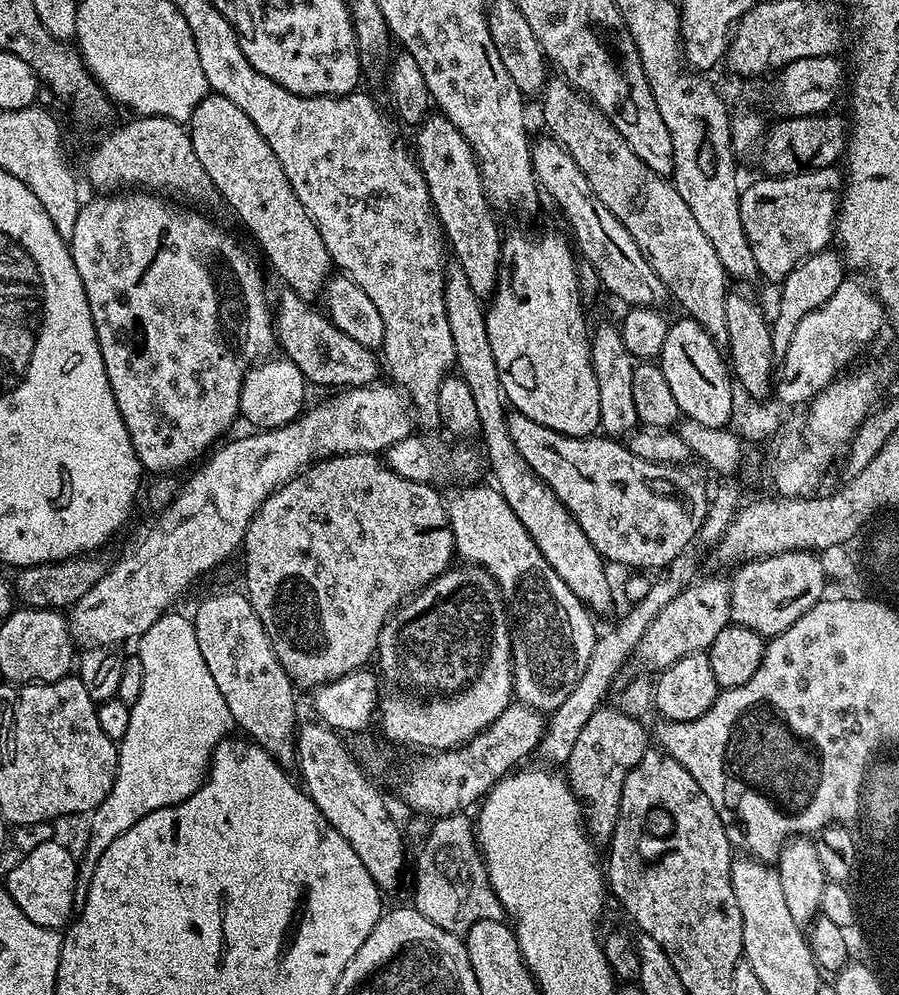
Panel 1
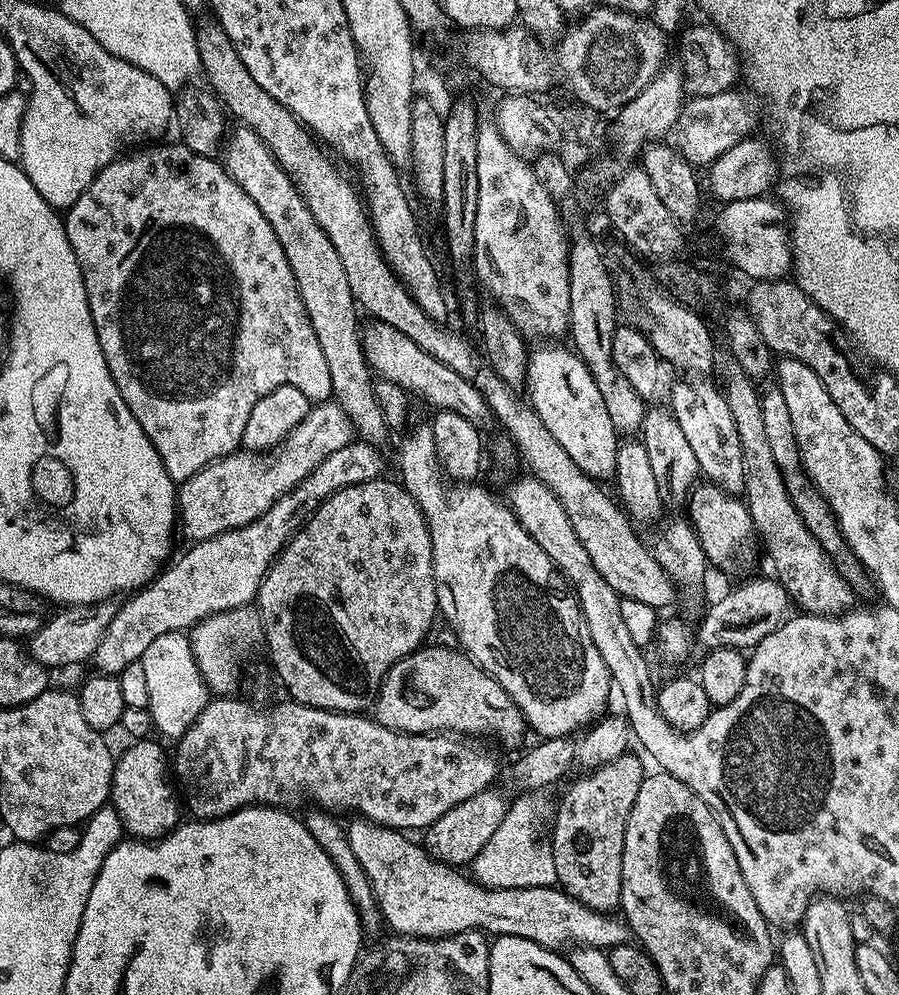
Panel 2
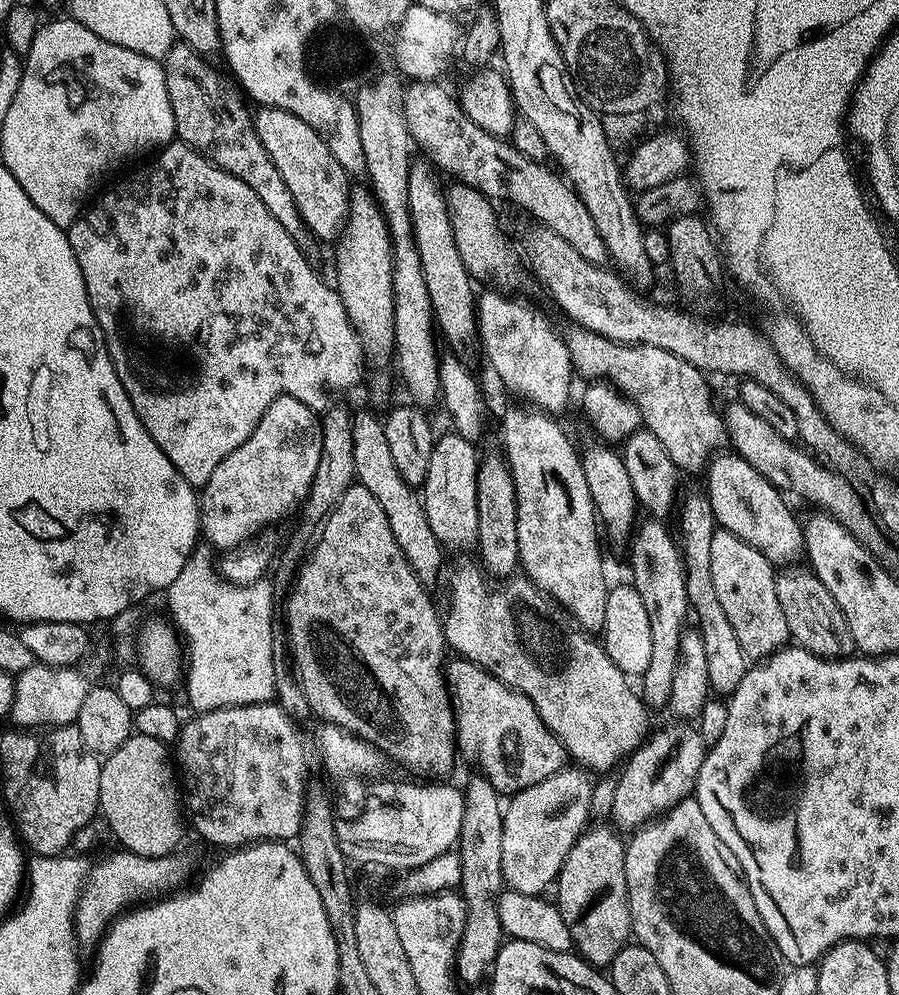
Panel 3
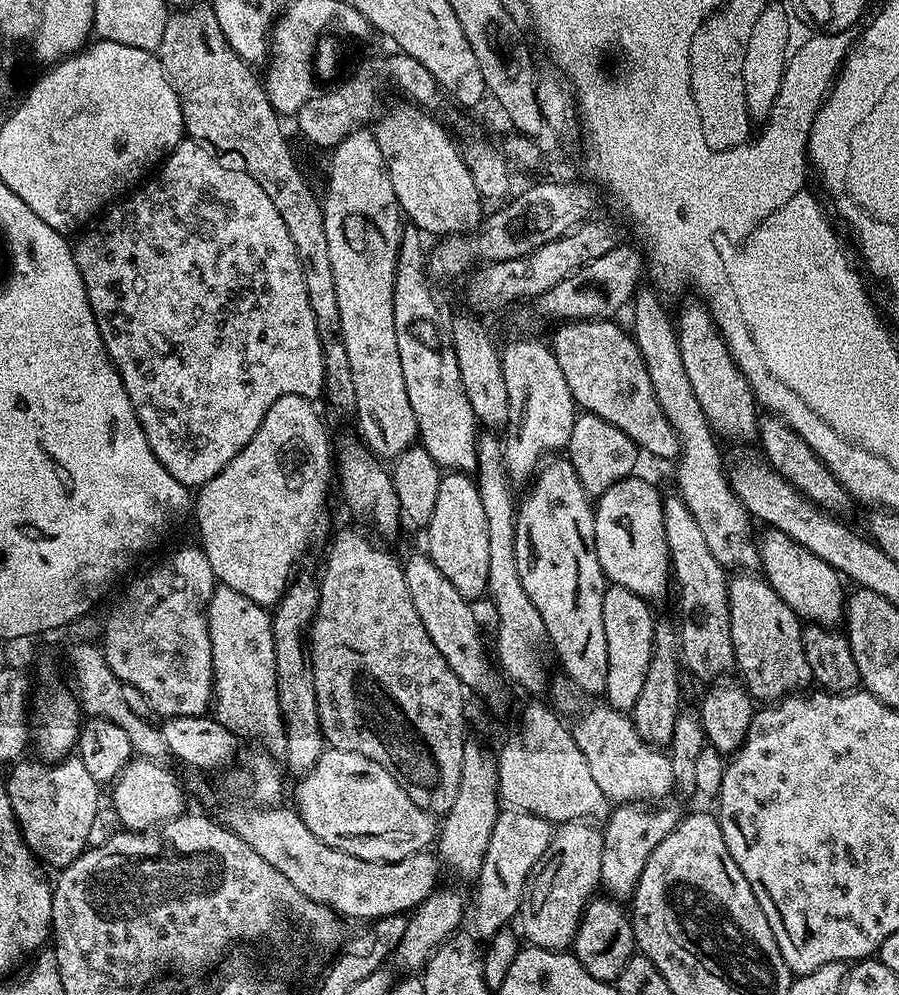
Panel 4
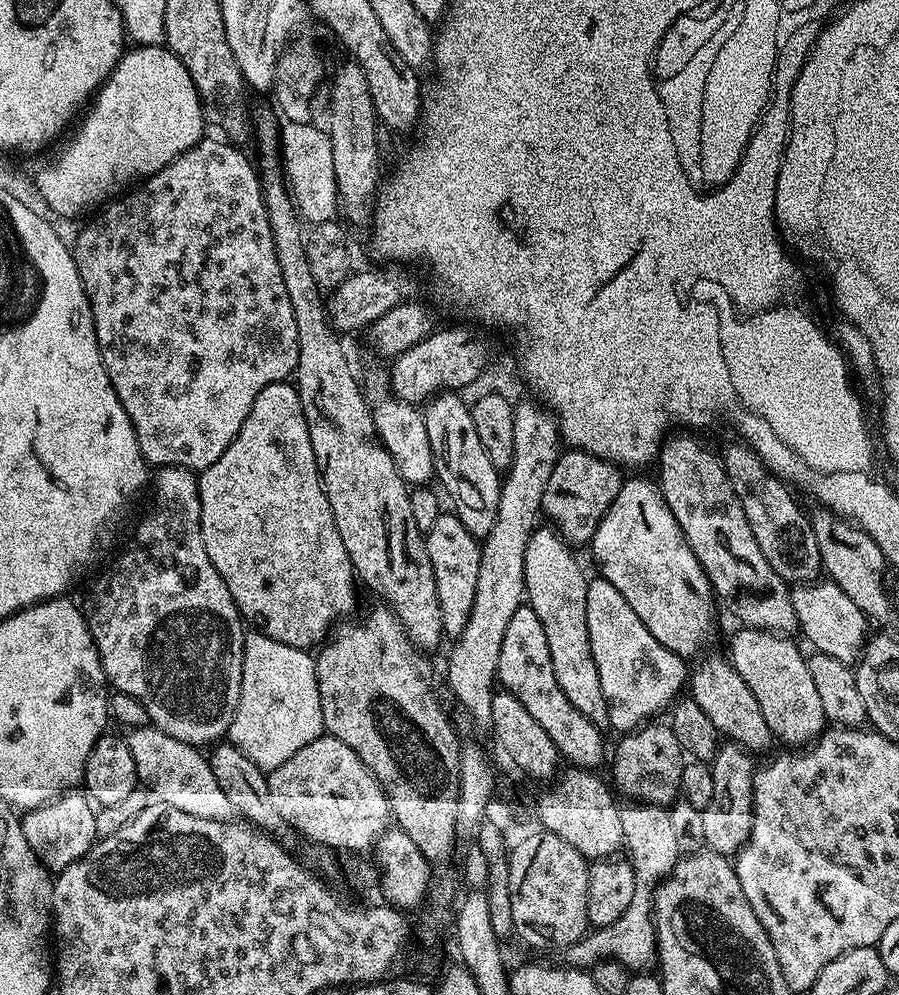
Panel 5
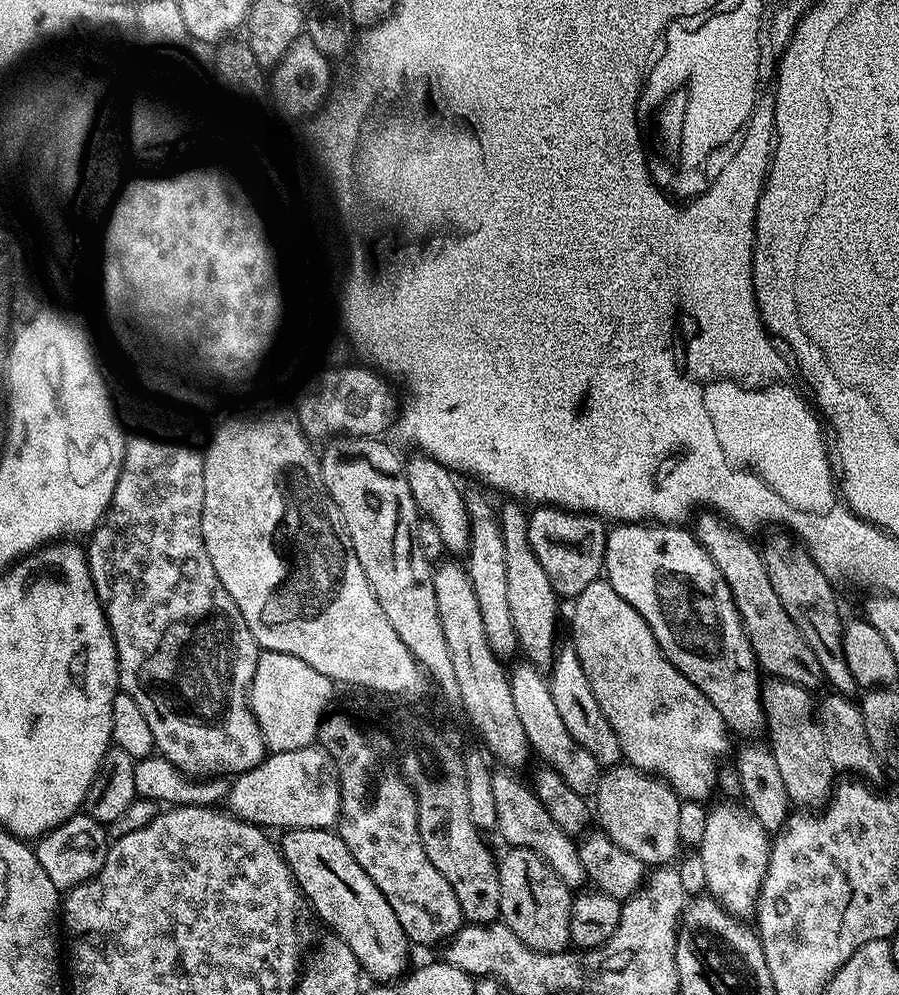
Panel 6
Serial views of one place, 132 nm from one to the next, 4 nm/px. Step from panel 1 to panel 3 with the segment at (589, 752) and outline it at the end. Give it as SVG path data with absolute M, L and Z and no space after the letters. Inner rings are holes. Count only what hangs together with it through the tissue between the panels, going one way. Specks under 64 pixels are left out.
M604 822L594 824L585 827L566 854L554 885L554 903L570 930L580 959L587 960L597 970L604 970L614 962L614 954L629 943L632 919L626 890L625 841L620 841L621 833L615 827Z

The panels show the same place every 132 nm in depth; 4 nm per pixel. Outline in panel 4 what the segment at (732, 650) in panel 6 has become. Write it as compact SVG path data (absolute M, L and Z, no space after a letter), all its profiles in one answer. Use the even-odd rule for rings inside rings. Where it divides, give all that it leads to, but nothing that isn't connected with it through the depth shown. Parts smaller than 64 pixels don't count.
M633 474L614 482L610 490L603 492L595 501L596 557L605 577L612 584L638 594L643 600L655 602L670 592L664 502L662 492L650 481L639 480L638 477L639 475Z

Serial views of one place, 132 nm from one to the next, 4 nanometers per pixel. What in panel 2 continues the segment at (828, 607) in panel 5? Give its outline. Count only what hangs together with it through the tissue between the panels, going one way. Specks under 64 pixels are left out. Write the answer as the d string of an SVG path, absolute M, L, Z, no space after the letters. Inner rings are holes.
M692 374L689 377L689 380L673 382L670 407L674 418L678 418L678 426L682 426L682 434L686 434L694 450L696 467L707 483L717 484L722 490L733 494L743 493L742 442L738 442L738 426L734 426L728 397L708 381L707 375Z

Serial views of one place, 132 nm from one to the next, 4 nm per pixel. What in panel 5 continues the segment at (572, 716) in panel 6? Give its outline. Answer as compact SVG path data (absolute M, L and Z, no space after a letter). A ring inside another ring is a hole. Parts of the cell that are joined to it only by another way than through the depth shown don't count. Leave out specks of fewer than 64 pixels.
M537 527L526 546L526 566L524 567L526 604L534 610L534 614L538 614L542 622L542 630L546 630L546 646L550 646L550 662L554 662L554 678L558 678L558 686L562 686L562 694L570 698L570 704L574 706L574 710L586 714L586 718L590 718L594 726L604 730L609 727L608 703L606 694L602 694L602 681L598 678L598 666L594 664L594 654L590 652L590 630L586 628L586 594L589 577L584 576L572 552L575 552L573 545L569 544L555 528Z

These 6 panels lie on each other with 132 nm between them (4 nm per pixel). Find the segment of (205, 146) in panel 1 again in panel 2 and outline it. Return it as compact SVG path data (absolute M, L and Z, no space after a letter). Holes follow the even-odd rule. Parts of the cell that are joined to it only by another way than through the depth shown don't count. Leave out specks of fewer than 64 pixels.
M236 126L233 132L231 129L227 133L222 144L222 163L230 178L254 198L258 210L262 210L262 218L270 222L274 234L278 234L278 242L282 242L286 262L290 262L290 270L294 270L302 306L306 308L310 326L314 326L318 346L322 346L322 354L326 354L326 366L330 366L335 403L350 418L357 437L368 444L383 445L390 422L382 414L374 394L374 378L364 359L362 328L359 323L356 325L358 305L352 297L350 282L346 282L346 269L342 266L342 258L338 258L338 250L334 250L330 238L326 238L326 230L314 222L310 206L306 206L286 170L282 170L266 142L262 142L254 130Z

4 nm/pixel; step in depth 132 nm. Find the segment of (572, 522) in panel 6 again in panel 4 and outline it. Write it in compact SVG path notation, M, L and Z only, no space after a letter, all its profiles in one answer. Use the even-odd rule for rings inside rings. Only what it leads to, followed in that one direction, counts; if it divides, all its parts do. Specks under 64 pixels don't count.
M588 410L585 411L585 416L583 413L576 417L574 431L570 433L570 442L566 449L566 458L572 463L584 491L589 497L598 498L603 492L610 490L614 482L624 480L637 471L636 463L642 459L642 453L633 440L626 438L626 434L618 430L618 426L610 426L610 422Z

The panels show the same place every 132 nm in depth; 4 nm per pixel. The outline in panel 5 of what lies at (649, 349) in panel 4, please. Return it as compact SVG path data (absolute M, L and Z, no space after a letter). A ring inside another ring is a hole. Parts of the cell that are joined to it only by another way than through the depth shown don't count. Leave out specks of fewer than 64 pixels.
M672 434L665 439L658 457L658 487L690 550L694 550L708 575L713 593L728 603L729 610L741 620L743 627L763 628L777 634L795 633L796 615L789 585L774 572L759 549L721 457L699 444L692 437L695 435L684 435L688 436Z

